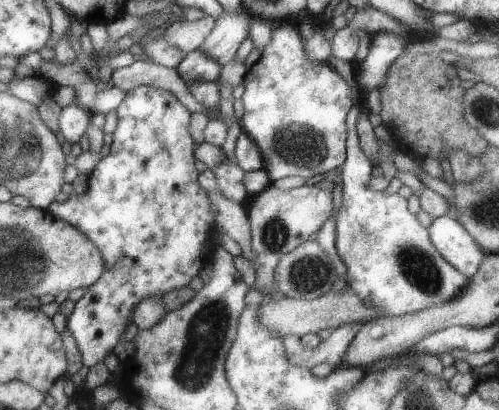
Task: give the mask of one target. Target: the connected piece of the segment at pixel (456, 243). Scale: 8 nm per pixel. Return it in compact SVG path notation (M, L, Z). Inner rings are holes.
M444 215L433 219L427 230L431 244L449 266L468 279L477 272L483 251L457 220Z

